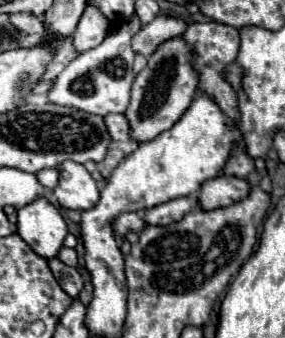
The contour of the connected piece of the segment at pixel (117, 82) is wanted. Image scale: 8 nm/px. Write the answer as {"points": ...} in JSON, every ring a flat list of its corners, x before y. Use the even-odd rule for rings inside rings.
{"points":[[129,19,123,23,123,27,109,35,99,47,93,47,85,53,81,53,77,59,73,59,55,79,53,87,47,91,49,103,63,105,63,107,75,107,87,113,95,115,107,115,107,113,125,113,129,105,129,89,135,79,131,67,133,67,133,49,131,49,131,37,139,31,139,23,135,19],[115,65,123,69,121,77,115,77]]}

